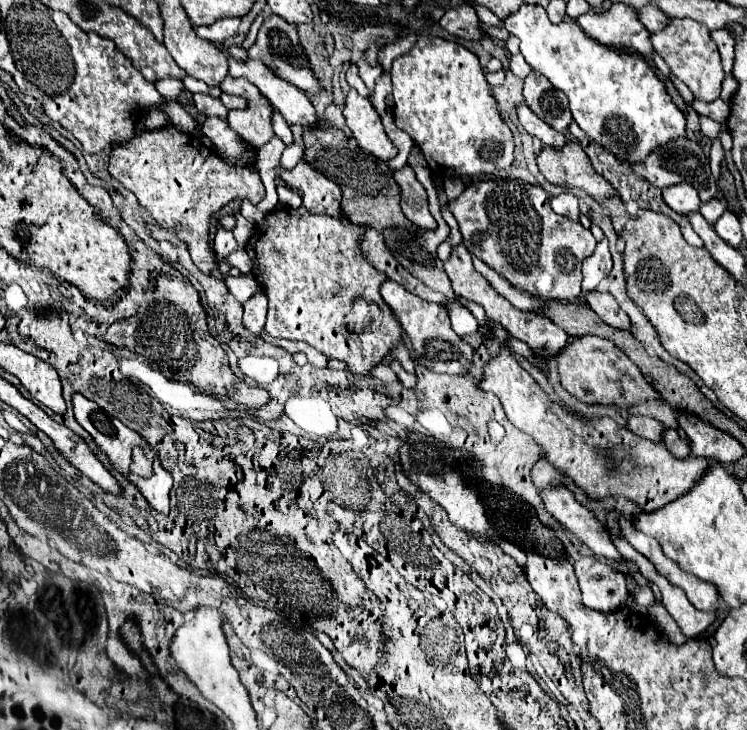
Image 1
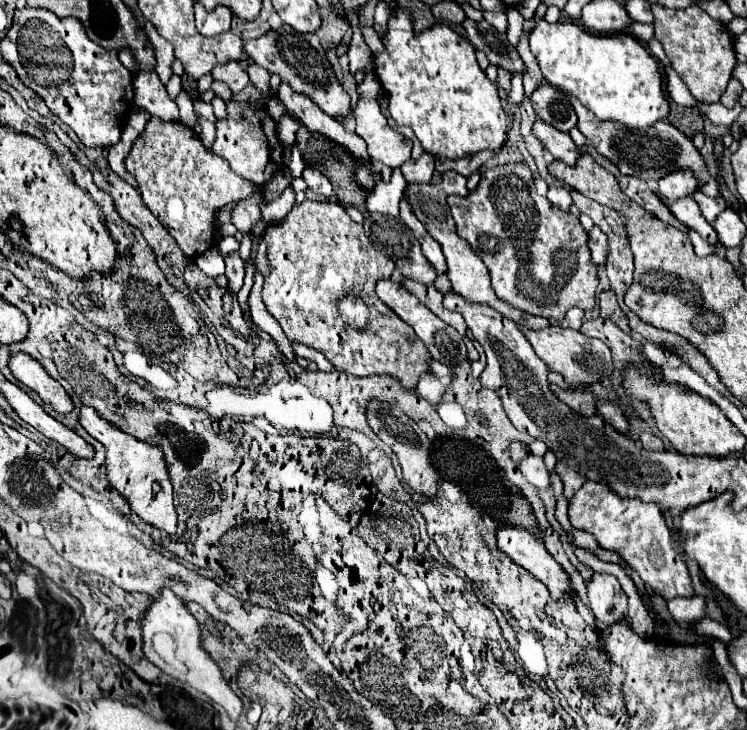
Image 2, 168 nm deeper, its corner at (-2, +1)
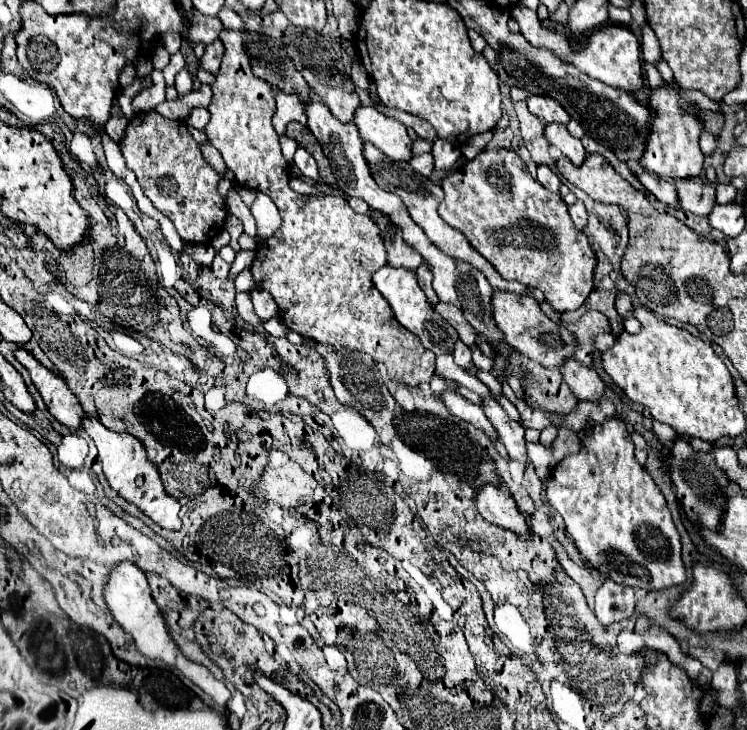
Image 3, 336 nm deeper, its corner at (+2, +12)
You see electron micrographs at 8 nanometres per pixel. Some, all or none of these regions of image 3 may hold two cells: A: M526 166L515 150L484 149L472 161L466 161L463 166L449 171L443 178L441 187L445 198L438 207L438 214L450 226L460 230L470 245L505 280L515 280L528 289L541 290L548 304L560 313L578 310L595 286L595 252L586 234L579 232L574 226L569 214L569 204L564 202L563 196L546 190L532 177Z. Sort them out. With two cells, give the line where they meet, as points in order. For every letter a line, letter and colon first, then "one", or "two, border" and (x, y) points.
A: one

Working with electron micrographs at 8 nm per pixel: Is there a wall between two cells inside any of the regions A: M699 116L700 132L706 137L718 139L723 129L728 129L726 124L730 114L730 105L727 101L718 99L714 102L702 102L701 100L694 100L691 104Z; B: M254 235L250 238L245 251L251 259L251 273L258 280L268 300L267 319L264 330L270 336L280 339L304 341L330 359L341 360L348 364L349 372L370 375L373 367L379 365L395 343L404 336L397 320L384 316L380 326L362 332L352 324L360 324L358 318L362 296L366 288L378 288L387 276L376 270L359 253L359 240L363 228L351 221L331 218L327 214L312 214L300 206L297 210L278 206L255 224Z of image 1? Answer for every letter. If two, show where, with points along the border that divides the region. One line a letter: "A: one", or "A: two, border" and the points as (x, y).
A: two, border (698, 115), (708, 115), (717, 122), (725, 122)
B: one

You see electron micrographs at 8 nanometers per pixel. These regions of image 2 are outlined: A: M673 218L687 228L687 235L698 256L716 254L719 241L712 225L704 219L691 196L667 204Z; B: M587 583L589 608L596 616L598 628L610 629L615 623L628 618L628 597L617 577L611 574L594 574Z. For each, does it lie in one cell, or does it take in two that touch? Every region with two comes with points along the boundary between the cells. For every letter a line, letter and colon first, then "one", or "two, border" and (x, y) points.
A: two, border (687, 229), (692, 228), (704, 238), (717, 245)
B: one

